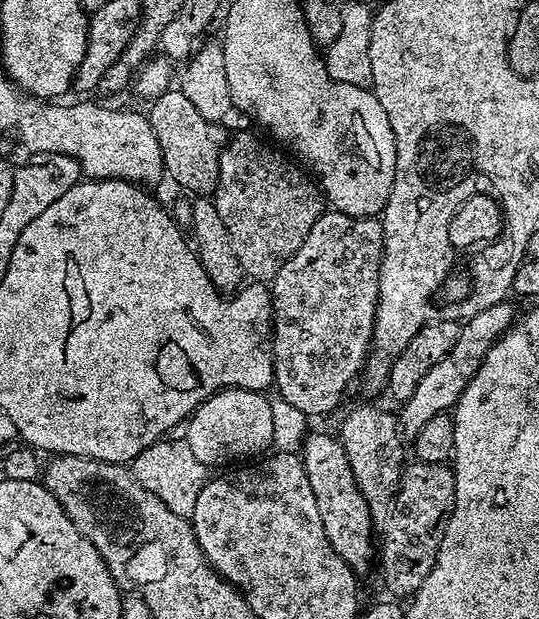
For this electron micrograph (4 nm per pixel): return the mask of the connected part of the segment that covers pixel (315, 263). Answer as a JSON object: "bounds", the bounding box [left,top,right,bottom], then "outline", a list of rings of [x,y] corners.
{"bounds":[269,210,382,418],"outline":[[[326,210],[316,222],[316,226],[312,226],[312,230],[308,230],[308,238],[304,238],[300,250],[296,250],[296,254],[292,254],[292,258],[288,258],[288,262],[284,262],[284,266],[276,273],[269,285],[272,305],[272,340],[274,336],[274,344],[272,343],[273,387],[278,388],[277,395],[284,402],[288,402],[288,406],[296,406],[296,410],[300,410],[307,418],[322,416],[325,412],[336,407],[338,399],[345,394],[346,387],[353,382],[354,375],[357,377],[362,371],[362,365],[366,362],[366,354],[370,351],[370,339],[374,333],[374,311],[378,301],[378,271],[382,265],[382,253],[382,225],[377,219],[349,216],[343,212]]]}

